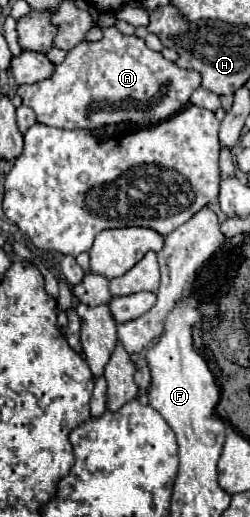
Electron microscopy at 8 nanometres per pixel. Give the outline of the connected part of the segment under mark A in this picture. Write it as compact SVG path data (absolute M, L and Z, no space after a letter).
M108 27L102 33L104 37L100 41L96 43L82 41L74 49L70 49L64 63L56 65L56 71L50 79L34 85L18 87L18 95L22 97L22 103L34 109L38 123L60 127L60 129L96 129L120 121L150 125L178 113L188 103L192 91L200 87L202 83L200 73L182 69L176 63L164 59L162 53L148 49L144 39L136 35L124 35L116 27Z

